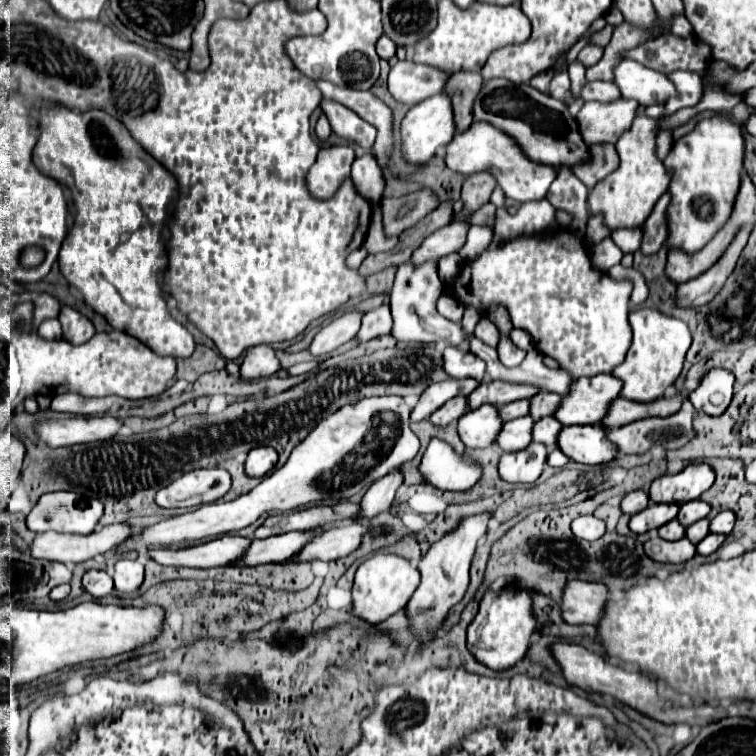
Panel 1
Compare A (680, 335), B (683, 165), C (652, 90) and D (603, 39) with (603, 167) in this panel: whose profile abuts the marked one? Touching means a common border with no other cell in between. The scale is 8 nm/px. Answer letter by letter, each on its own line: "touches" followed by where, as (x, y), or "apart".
A: apart
B: apart
C: apart
D: apart

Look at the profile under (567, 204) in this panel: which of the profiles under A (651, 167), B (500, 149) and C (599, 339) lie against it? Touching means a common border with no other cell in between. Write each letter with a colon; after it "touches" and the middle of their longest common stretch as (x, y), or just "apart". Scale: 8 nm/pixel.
A: touches (587, 201)
B: touches (551, 183)
C: touches (576, 233)

